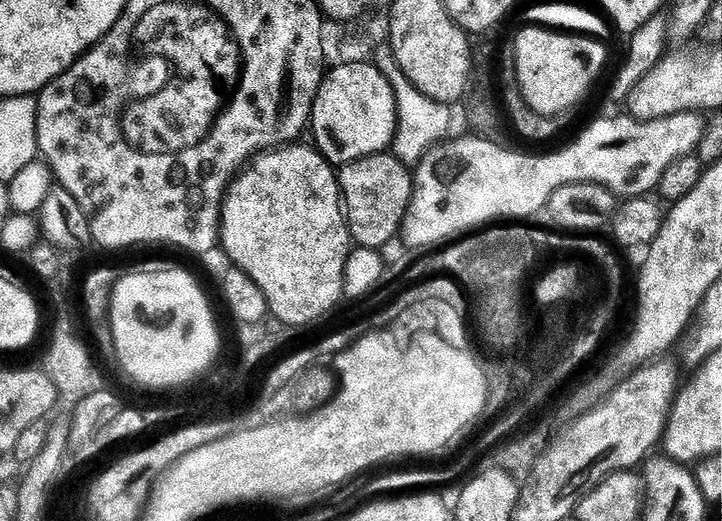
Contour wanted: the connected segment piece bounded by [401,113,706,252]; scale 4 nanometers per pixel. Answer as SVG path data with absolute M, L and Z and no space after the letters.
M697 113L676 114L650 121L630 114L614 119L600 118L568 146L538 156L508 150L503 143L475 134L467 134L461 140L449 139L431 148L415 167L413 195L401 228L402 238L414 252L432 250L447 245L474 229L499 221L496 219L500 217L528 218L543 213L553 194L568 184L596 183L610 188L620 198L645 197L659 187L669 166L682 157L691 155L699 147L705 127L703 117Z

